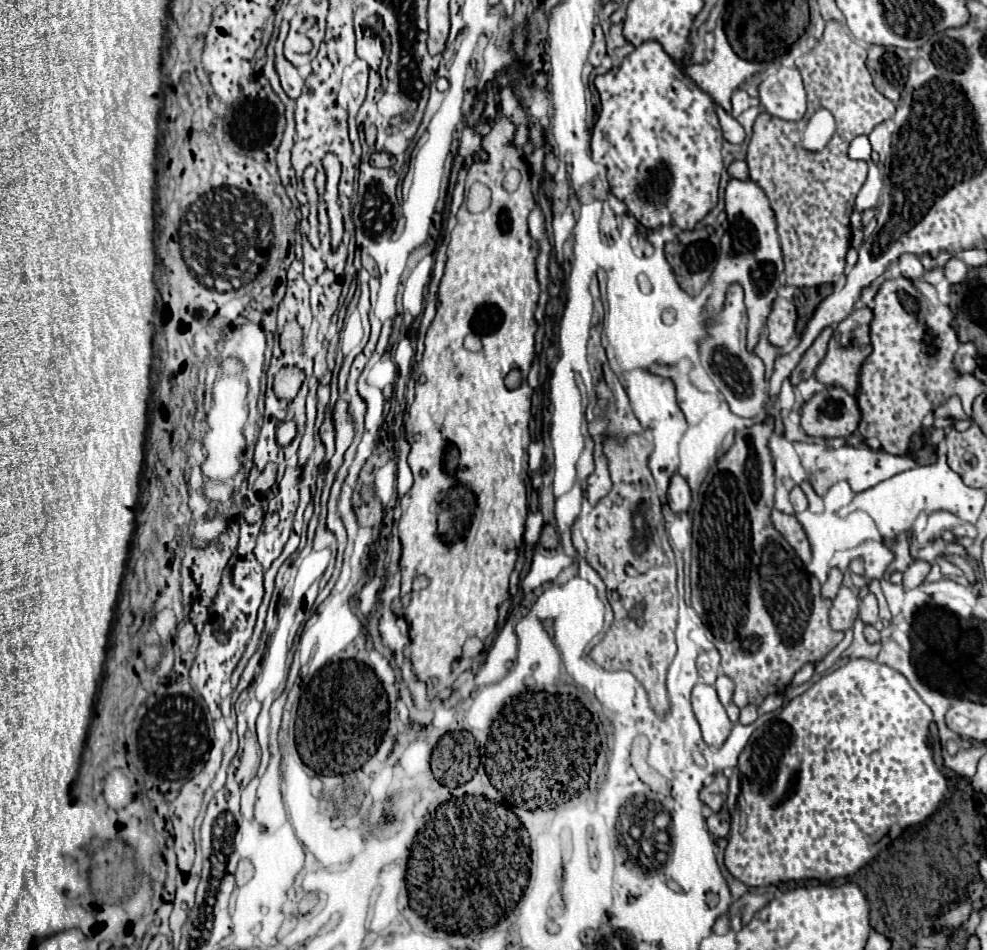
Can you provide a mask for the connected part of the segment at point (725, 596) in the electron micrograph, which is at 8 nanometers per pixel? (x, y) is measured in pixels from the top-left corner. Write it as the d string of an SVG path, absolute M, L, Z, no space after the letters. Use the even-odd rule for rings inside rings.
M755 424L735 434L731 450L709 470L701 484L699 510L693 514L693 560L691 560L691 604L703 604L711 642L721 654L721 672L735 682L733 704L759 706L769 694L781 692L805 662L825 658L843 638L829 626L831 600L823 600L819 582L811 576L795 550L771 522L775 478L767 448L773 424Z

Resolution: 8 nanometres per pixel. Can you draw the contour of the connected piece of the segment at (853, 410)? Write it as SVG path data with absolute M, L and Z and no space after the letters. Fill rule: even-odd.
M843 388L817 392L801 410L801 428L809 436L851 436L861 420L857 400Z

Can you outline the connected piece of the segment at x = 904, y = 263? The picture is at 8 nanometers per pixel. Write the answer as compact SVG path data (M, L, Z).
M903 254L901 258L899 258L899 270L901 270L901 274L907 278L907 280L911 280L911 282L917 282L917 280L921 280L923 278L923 274L925 274L925 268L923 268L923 264L919 262L919 258L917 256L911 256L911 254Z

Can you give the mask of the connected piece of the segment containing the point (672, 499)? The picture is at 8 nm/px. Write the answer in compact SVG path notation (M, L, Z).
M675 474L675 476L671 478L667 502L669 502L671 510L677 512L677 514L689 510L689 506L691 506L691 492L689 492L689 486L687 486L687 482L683 480L683 476Z

